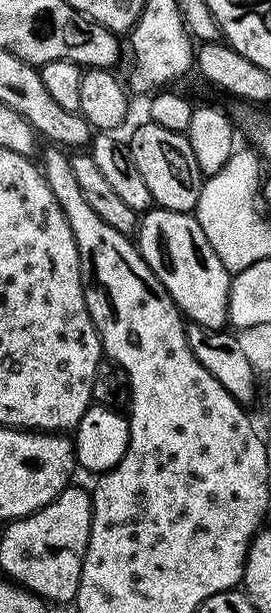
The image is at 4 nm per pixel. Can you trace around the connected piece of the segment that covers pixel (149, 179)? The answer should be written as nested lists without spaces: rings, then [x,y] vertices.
[[[143,121],[129,138],[129,146],[133,165],[137,165],[152,200],[167,211],[194,212],[205,176],[197,165],[197,157],[193,157],[193,145],[189,145],[186,134],[173,133],[173,129],[161,129],[161,125]]]

